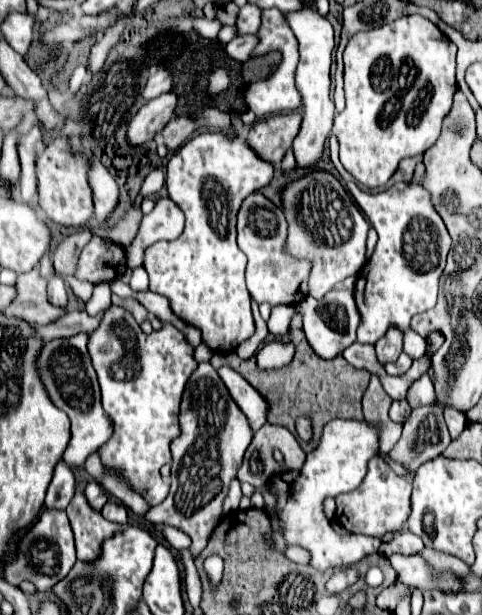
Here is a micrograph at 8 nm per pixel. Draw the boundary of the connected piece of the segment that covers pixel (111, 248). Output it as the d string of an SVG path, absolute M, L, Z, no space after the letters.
M91 237L79 255L75 277L91 285L113 283L125 273L125 269L127 257L125 249L119 243L105 241L103 237Z

